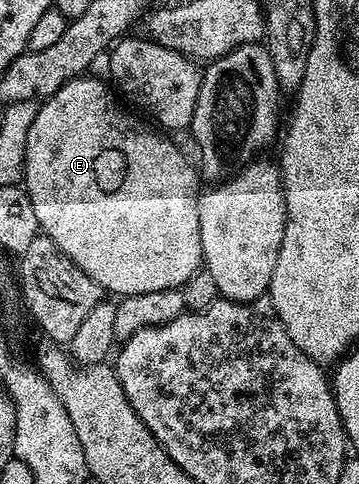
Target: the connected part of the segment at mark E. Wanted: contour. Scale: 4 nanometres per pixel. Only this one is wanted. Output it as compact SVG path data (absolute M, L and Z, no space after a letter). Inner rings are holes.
M79 76L70 82L65 82L51 98L45 99L39 105L36 120L32 120L32 128L28 128L24 185L32 200L32 208L36 208L39 231L45 237L51 238L56 244L56 248L60 248L60 252L64 252L64 256L71 258L97 286L102 287L103 291L110 293L111 290L112 293L118 294L117 296L125 296L144 292L177 290L203 265L202 245L200 244L200 212L198 211L199 171L196 169L195 163L193 166L178 151L176 143L166 139L169 137L165 133L159 132L157 129L149 130L144 123L137 122L129 114L131 111L119 101L115 91L105 81L102 83L100 79L90 77Z

